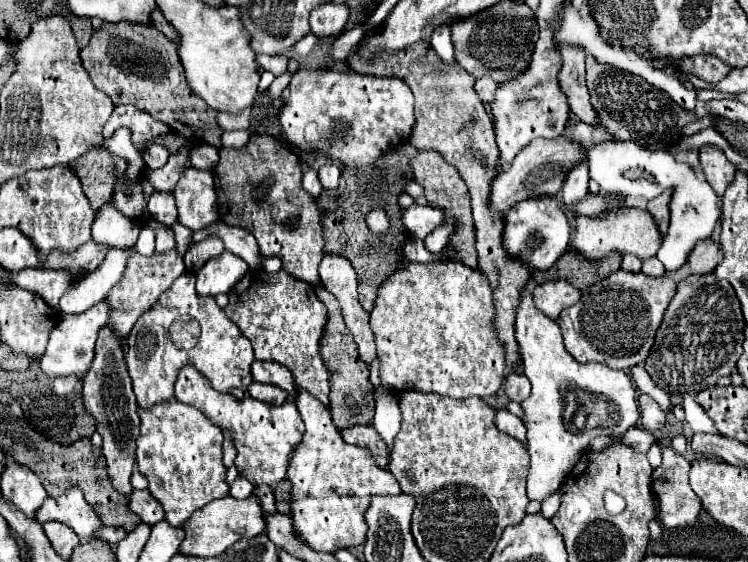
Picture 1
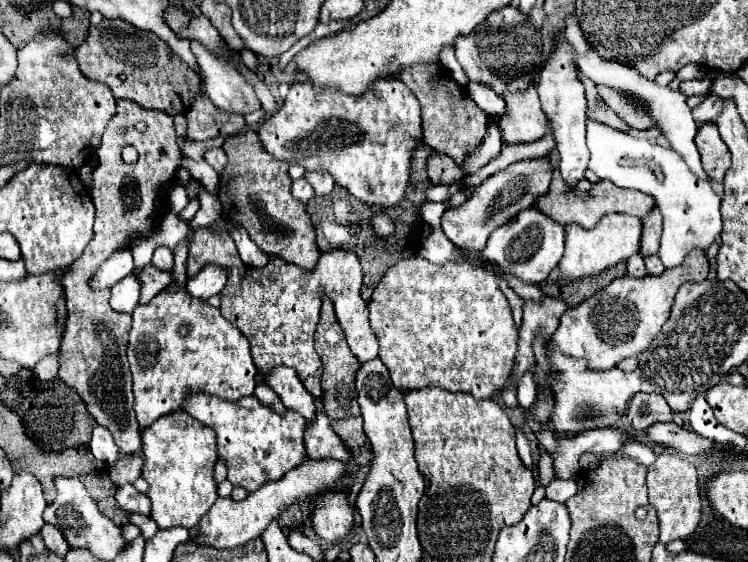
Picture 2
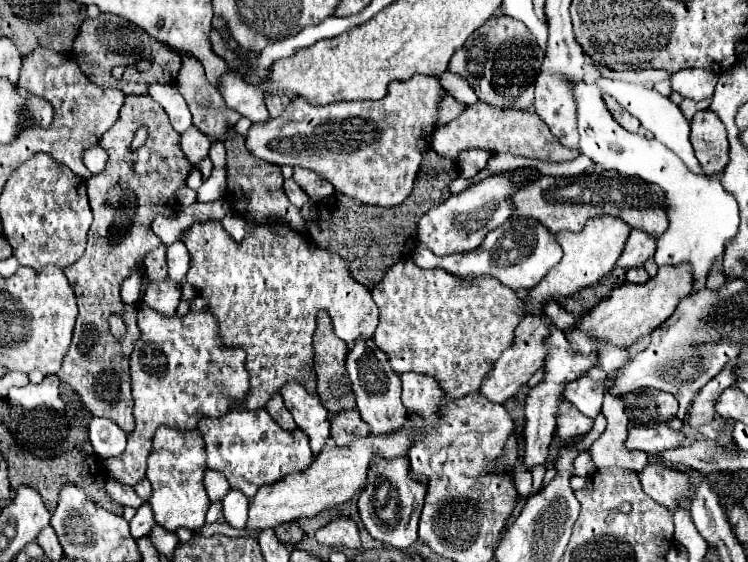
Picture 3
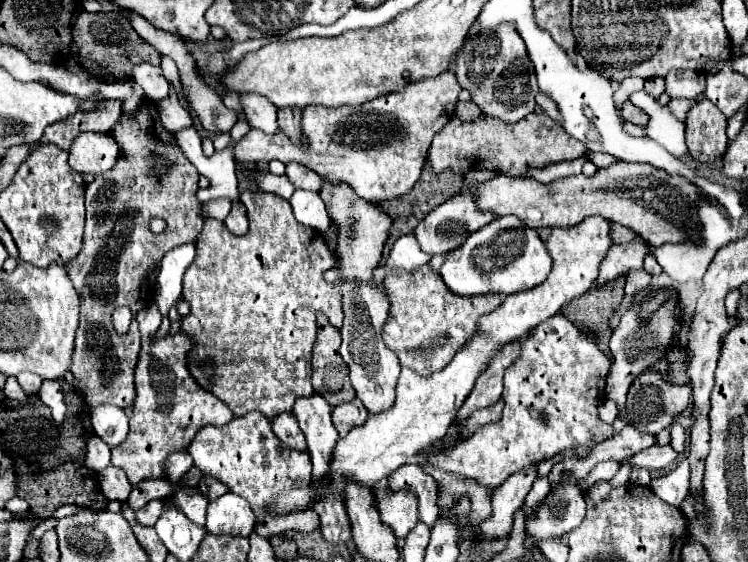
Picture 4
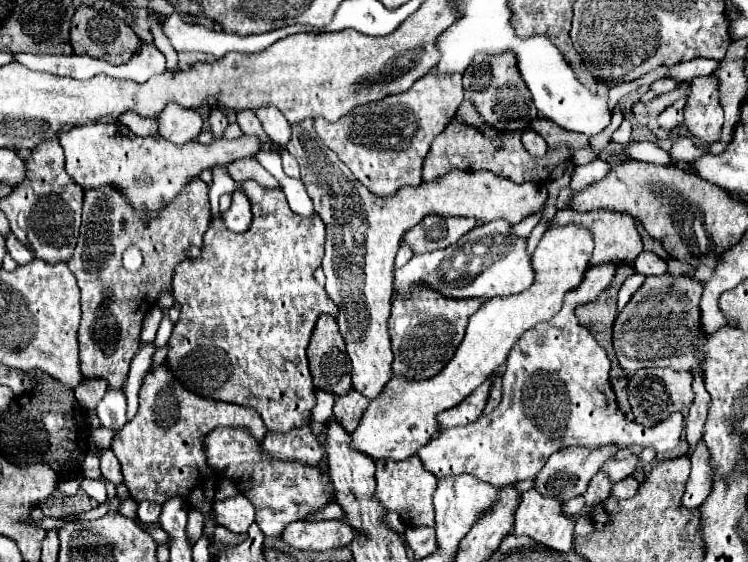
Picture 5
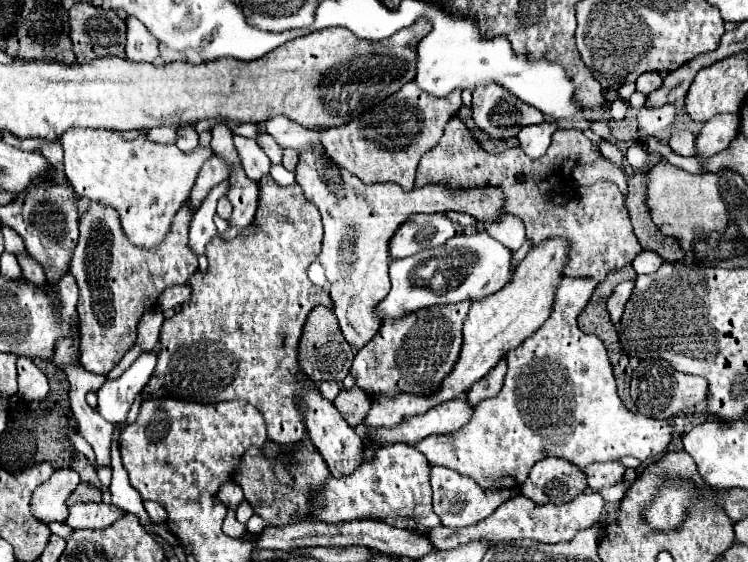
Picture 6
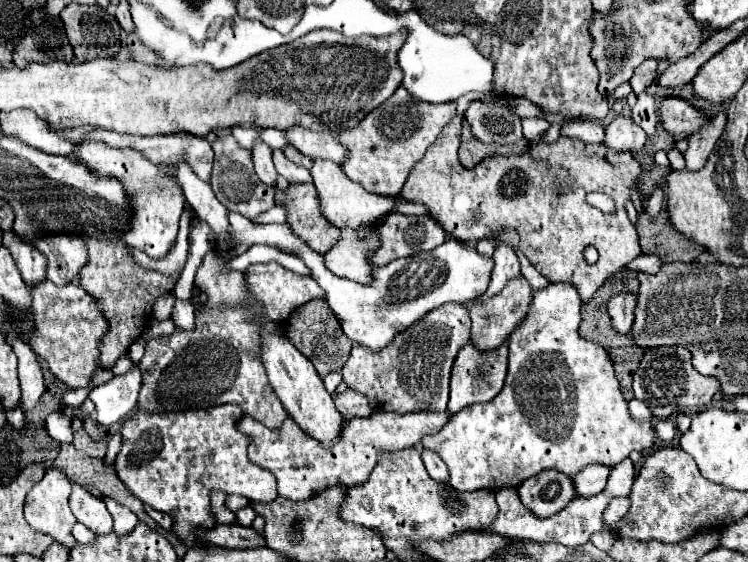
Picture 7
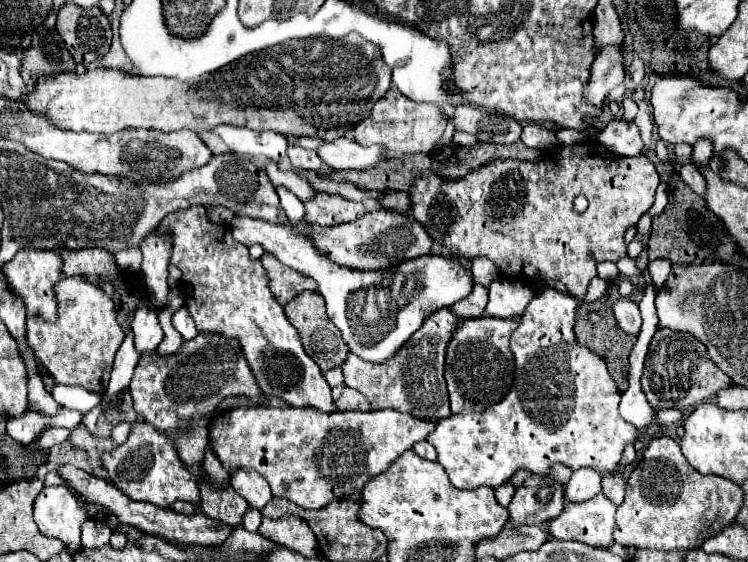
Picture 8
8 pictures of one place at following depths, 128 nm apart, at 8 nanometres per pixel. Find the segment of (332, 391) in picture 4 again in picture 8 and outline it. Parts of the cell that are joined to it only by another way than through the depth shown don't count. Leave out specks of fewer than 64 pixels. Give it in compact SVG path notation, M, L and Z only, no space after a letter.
M304 292L304 294L298 294L288 308L284 308L286 316L288 316L288 322L298 330L300 334L300 340L302 340L302 346L304 350L316 360L316 364L320 366L322 372L330 370L330 368L336 368L336 366L342 366L342 362L346 360L348 356L348 346L344 344L342 336L340 336L340 330L330 322L330 318L326 316L326 306L324 306L324 298L318 294L318 292Z

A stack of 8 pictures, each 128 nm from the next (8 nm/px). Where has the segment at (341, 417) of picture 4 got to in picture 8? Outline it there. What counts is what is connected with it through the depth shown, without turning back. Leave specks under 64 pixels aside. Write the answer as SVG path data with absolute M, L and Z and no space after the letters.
M344 388L342 396L336 400L336 408L338 408L340 412L344 412L344 410L360 410L360 412L368 412L368 410L370 410L370 402L368 402L358 390Z

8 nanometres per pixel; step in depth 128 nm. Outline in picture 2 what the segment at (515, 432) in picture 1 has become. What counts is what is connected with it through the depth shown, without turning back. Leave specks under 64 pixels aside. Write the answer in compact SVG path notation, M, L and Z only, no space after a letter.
M516 428L516 448L518 448L518 454L520 454L522 462L524 462L530 470L534 470L534 468L536 468L536 462L534 462L532 452L530 452L530 442L528 442L528 438L524 436L524 432L522 432L520 428Z

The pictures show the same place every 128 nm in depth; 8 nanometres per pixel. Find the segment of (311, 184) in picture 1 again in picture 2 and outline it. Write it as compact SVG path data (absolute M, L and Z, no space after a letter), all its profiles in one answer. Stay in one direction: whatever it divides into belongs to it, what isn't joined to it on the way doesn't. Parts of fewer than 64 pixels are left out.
M300 178L300 180L294 180L294 184L292 184L292 194L294 194L298 200L302 200L304 204L308 204L308 200L314 196L314 188L312 188L304 178Z

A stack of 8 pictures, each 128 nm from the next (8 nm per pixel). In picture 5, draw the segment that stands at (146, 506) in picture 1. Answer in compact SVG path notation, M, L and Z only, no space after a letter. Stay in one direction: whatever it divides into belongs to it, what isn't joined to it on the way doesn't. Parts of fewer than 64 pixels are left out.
M104 450L102 456L100 456L100 470L102 470L102 476L106 482L112 482L114 486L122 484L124 482L124 476L120 472L120 462L114 458L112 450Z

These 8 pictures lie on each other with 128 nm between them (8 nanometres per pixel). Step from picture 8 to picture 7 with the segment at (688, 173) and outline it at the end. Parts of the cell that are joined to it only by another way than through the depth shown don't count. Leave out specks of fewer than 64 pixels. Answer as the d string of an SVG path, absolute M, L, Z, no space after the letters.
M718 112L712 120L708 120L706 126L700 128L700 132L688 136L688 150L684 154L688 170L704 168L710 152L714 150L718 138L724 132L724 126L726 126L726 112Z

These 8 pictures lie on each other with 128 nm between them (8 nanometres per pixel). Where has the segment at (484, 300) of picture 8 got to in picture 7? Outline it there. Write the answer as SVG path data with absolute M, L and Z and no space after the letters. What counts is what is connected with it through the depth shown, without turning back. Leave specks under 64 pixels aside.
M498 246L493 252L493 258L495 262L494 274L492 274L492 282L486 290L484 296L476 298L478 302L484 302L488 300L490 296L494 296L496 292L500 292L500 288L504 288L504 284L514 278L516 274L520 274L520 262L516 258L516 254L508 248L508 246Z

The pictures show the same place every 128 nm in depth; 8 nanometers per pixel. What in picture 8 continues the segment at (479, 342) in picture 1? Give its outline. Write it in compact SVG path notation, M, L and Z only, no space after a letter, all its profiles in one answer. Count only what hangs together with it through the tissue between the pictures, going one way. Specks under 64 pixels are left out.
M450 308L432 312L424 320L424 324L408 338L408 342L400 348L400 352L396 352L392 358L384 360L382 364L366 362L350 352L346 362L342 364L344 384L348 388L362 392L370 400L372 410L392 408L432 422L448 418L450 402L444 380L444 360L446 360L448 342L452 340L456 328L460 326L460 320L462 318L454 314Z

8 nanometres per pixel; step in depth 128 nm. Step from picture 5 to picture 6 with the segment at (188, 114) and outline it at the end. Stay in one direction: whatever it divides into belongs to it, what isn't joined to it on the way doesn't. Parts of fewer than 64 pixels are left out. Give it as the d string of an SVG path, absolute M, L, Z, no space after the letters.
M180 122L180 124L176 126L176 132L178 132L178 136L176 136L176 146L182 148L184 152L198 146L198 132L196 132L194 124Z

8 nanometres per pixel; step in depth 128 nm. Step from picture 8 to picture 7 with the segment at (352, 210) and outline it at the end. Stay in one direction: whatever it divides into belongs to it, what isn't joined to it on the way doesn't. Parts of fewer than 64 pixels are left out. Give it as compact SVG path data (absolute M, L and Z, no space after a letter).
M290 184L286 190L278 190L274 186L274 190L276 190L274 204L284 204L288 208L286 224L292 228L292 232L300 236L312 250L326 252L328 246L332 246L332 226L328 226L324 218L320 218L320 212L316 206L316 190L312 190L312 184Z

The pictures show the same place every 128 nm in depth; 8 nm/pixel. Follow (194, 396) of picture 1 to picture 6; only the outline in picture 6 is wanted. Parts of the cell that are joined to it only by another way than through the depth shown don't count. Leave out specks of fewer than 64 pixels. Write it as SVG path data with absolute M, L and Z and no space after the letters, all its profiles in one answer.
M386 444L374 452L374 458L364 462L354 474L344 478L328 478L328 482L314 492L312 516L322 522L348 522L366 516L380 516L386 524L404 530L426 534L440 526L432 512L430 466L424 454L408 444Z

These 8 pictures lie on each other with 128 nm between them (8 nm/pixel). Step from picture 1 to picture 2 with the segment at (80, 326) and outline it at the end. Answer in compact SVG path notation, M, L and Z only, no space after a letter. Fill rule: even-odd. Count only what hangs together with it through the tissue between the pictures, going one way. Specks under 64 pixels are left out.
M130 274L128 278L124 278L122 282L118 282L112 288L110 306L116 312L128 312L128 314L132 314L132 310L138 304L138 298L140 298L140 286L136 282L136 276ZM60 352L56 354L46 354L36 366L34 366L34 374L40 380L52 380L58 374L60 368Z

